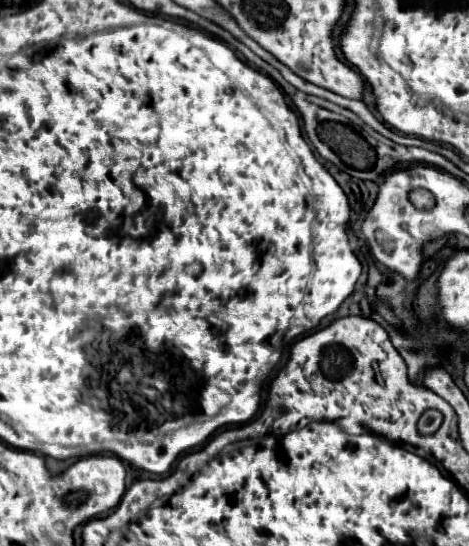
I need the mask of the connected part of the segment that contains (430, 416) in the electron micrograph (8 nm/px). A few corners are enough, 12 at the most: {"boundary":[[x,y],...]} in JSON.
{"boundary":[[427,409],[417,423],[419,433],[431,435],[441,427],[441,411]]}

